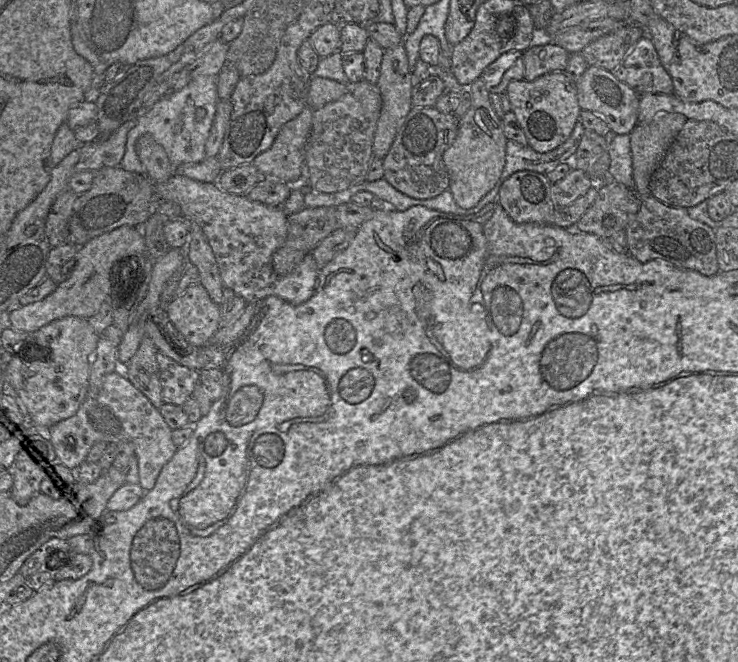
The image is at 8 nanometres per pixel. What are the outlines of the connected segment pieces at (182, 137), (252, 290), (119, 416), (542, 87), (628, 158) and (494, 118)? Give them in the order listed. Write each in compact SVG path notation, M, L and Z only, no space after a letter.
M199 75L181 90L164 95L151 109L143 112L135 126L128 131L125 152L118 167L128 172L145 174L135 150L138 138L144 134L152 135L164 148L174 167L204 160L205 145L216 115L218 100L216 76L211 75Z
M176 173L167 181L154 184L154 193L156 204L159 201L177 203L181 207L182 219L201 227L216 258L223 286L231 288L247 303L257 303L269 296L277 296L291 305L300 305L307 302L314 294L320 268L312 252L286 276L279 276L273 270L273 254L284 245L288 233L288 216L281 207L271 207L252 201L246 195L229 194L217 183L199 182Z
M123 371L106 375L97 395L88 396L74 416L58 422L48 431L58 462L72 470L85 462L89 451L98 442L117 445L131 442L138 460L139 484L144 491L154 487L162 467L178 449L171 432L160 411L133 386Z
M553 71L534 81L513 80L505 93L528 145L540 153L556 149L570 137L582 110L578 103L576 82L564 71Z
M616 134L609 146L609 174L629 189L635 189L630 134Z
M482 77L470 86L471 106L459 119L459 127L452 145L444 152L443 162L449 176L449 190L456 203L464 209L473 208L501 177L506 163L506 138L502 119L492 108L490 93Z

